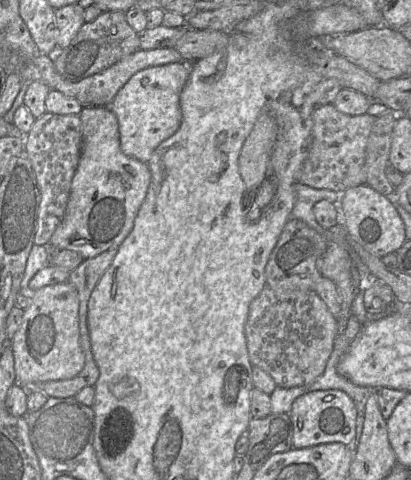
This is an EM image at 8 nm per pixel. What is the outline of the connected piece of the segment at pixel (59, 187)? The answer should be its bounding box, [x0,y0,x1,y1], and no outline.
[22,111,82,245]

